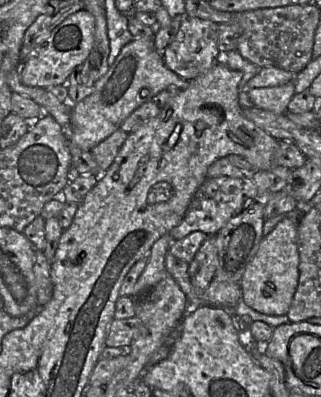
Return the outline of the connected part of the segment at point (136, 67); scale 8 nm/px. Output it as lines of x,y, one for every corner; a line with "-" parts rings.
133,39
123,46
106,74
94,84
93,92
79,103
71,104
71,126
67,131
67,138
82,150
90,151
120,129
121,123
150,97
168,86
183,90
188,84
189,81
182,79
165,65
162,53
154,47
154,40

